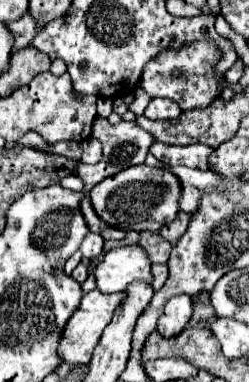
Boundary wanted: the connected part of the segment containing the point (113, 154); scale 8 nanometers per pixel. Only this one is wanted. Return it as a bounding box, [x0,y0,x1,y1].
[77,118,155,194]

